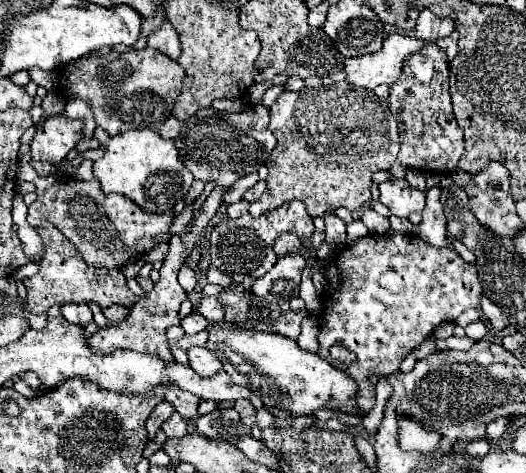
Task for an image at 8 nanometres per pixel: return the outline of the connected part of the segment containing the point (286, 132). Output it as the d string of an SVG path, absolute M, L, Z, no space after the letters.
M346 81L282 93L270 107L268 129L274 133L278 143L266 159L266 167L270 173L266 179L266 191L260 197L260 205L264 211L270 211L292 199L298 199L306 205L310 217L324 217L338 207L354 211L368 203L372 199L372 175L376 171L386 171L392 167L400 145L398 125L388 109L388 103L378 99L374 91L354 89L354 85L346 85Z

